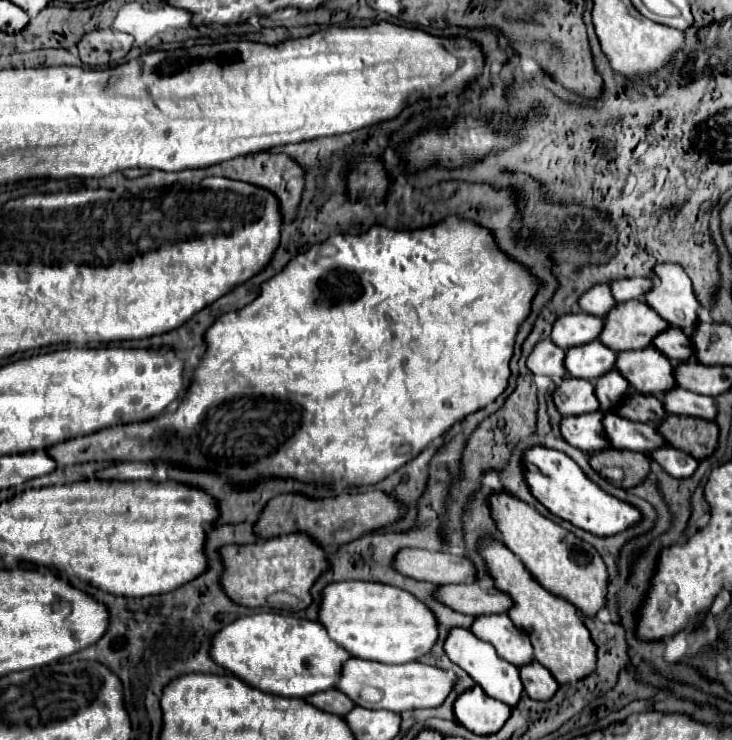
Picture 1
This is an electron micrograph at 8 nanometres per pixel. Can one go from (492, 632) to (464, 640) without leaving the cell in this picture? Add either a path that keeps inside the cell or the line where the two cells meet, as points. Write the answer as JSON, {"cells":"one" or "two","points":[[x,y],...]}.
{"cells":"two","points":[[469,629],[478,639],[491,643],[500,657],[503,657],[506,661],[519,668]]}

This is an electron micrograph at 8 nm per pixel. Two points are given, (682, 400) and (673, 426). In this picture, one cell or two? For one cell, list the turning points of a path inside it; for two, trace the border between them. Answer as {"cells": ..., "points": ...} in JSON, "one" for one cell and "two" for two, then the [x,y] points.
{"cells":"two","points":[[667,414],[674,414],[677,416],[699,417],[714,422]]}

